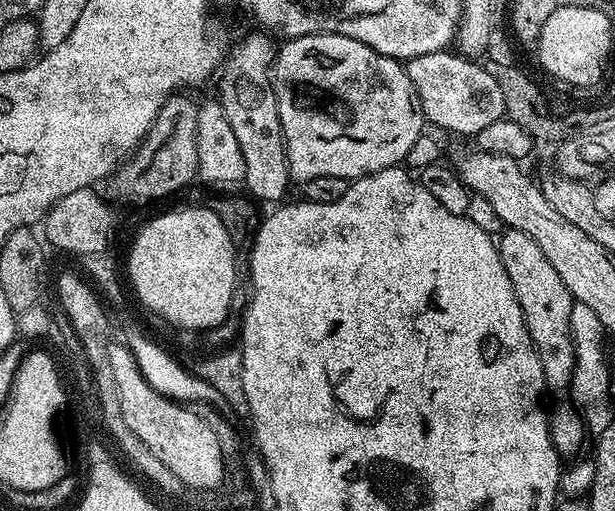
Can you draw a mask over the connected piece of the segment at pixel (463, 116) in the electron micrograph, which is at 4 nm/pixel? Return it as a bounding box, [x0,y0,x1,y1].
[406,49,505,136]

